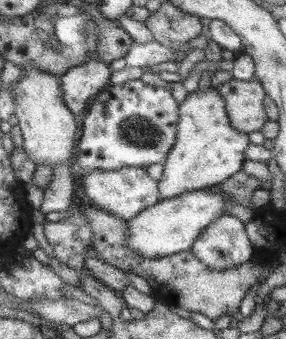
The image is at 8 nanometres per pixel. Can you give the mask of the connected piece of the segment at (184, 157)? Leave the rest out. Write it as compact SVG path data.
M216 88L191 92L181 103L179 116L177 142L163 162L165 170L159 179L163 200L223 184L241 171L246 162L247 147L251 145L248 134L230 123L225 99Z

